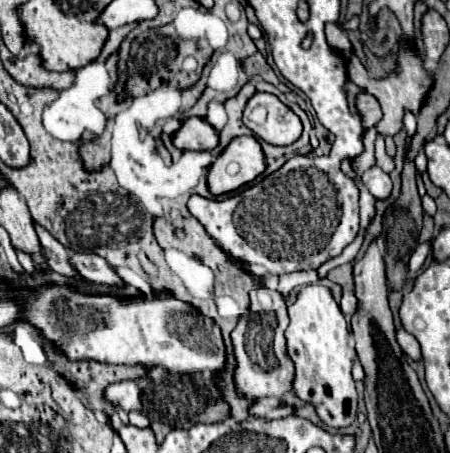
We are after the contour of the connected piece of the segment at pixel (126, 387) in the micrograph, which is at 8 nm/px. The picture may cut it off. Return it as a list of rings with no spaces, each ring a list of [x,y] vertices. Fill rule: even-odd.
[[[119,381],[119,383],[111,383],[105,389],[103,399],[109,401],[111,405],[123,407],[125,411],[133,411],[133,409],[141,411],[139,395],[141,395],[141,387],[137,381]]]

